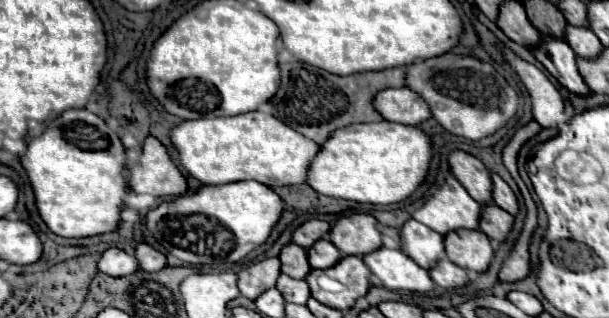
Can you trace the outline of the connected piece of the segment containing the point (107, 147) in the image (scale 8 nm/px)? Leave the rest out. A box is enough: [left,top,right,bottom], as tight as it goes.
[20,108,126,238]

